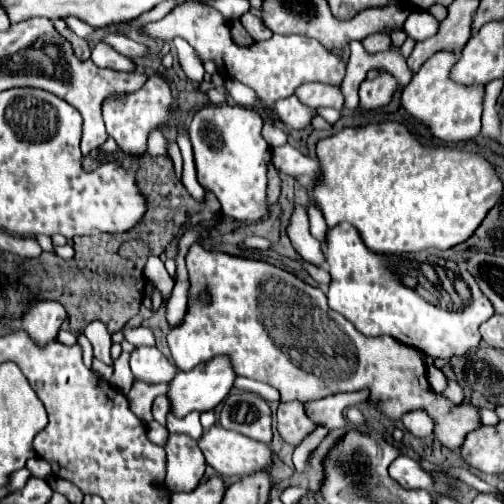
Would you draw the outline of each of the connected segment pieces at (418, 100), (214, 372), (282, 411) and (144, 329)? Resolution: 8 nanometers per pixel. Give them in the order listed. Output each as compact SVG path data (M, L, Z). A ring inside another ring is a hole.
M438 52L416 72L408 86L402 88L400 104L402 108L422 122L430 134L442 142L466 142L474 140L480 134L480 116L482 116L482 96L484 86L460 86L450 80L450 68L456 62L456 54Z
M228 358L210 360L208 364L200 364L200 366L192 368L192 370L188 370L188 372L180 370L170 380L168 392L166 392L166 398L170 402L170 412L176 418L184 418L190 412L208 412L208 410L214 410L224 400L224 396L232 390L234 378L236 378L236 374L232 372L232 366L228 364Z
M298 400L280 402L276 410L276 422L278 422L276 430L280 438L292 446L300 446L302 440L316 428L316 424L308 418L304 410L304 404Z
M126 326L122 328L122 334L134 346L156 346L154 332L148 326Z

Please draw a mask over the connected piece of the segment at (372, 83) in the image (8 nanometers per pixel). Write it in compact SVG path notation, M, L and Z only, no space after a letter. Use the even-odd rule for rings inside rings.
M379 70L377 78L362 82L360 86L360 108L372 110L387 105L396 90L398 82L392 74Z

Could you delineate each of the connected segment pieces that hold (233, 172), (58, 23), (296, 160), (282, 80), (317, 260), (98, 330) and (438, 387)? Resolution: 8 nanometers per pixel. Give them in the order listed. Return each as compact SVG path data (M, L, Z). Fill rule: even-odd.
M206 106L194 114L188 128L194 160L198 170L198 182L206 186L222 204L222 214L234 218L236 222L256 222L266 212L266 162L270 160L270 146L260 136L262 118L260 112L242 106ZM204 124L210 124L210 132L220 136L220 146L208 146Z
M54 20L54 28L60 32L60 36L64 36L72 44L72 50L74 50L78 60L88 60L90 58L90 48L88 48L84 38L78 38L62 20Z
M290 144L272 148L272 164L278 172L292 176L304 188L310 188L318 176L318 162Z
M182 4L161 20L147 24L143 33L153 40L173 40L176 36L184 38L196 50L196 56L202 62L214 62L220 74L226 72L228 78L246 84L266 104L292 96L294 90L306 82L338 86L346 72L344 62L336 54L328 52L320 42L306 36L274 34L270 40L260 40L248 48L242 48L230 36L230 22L216 8L204 4Z
M294 204L290 220L288 220L288 228L286 234L294 246L294 250L312 264L324 264L324 254L320 248L320 242L316 238L312 238L310 234L310 220L308 220L308 206L300 206Z
M92 322L84 328L84 336L90 340L92 348L94 348L94 356L98 360L102 360L108 366L114 366L114 360L110 358L110 334L106 330L106 326L102 322Z
M430 364L430 366L428 366L428 382L430 382L432 390L434 390L434 392L438 392L438 394L442 394L442 392L446 390L446 386L448 386L446 376L444 376L444 374L442 374L442 370L438 370L434 364Z

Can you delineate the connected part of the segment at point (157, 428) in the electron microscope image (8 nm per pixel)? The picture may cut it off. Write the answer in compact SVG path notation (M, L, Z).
M150 422L150 424L148 424L148 440L150 440L150 442L162 446L166 438L168 438L168 430L166 430L164 426L160 426L158 422Z

